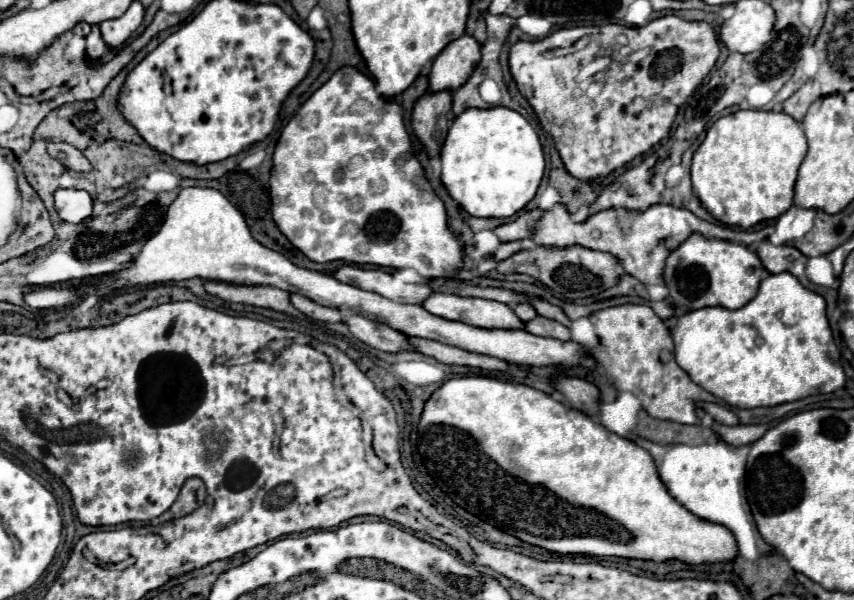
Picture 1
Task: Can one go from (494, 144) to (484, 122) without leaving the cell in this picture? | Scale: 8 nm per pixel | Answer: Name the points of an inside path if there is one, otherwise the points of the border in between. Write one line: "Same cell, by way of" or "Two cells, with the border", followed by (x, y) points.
Same cell, by way of (500, 129)

